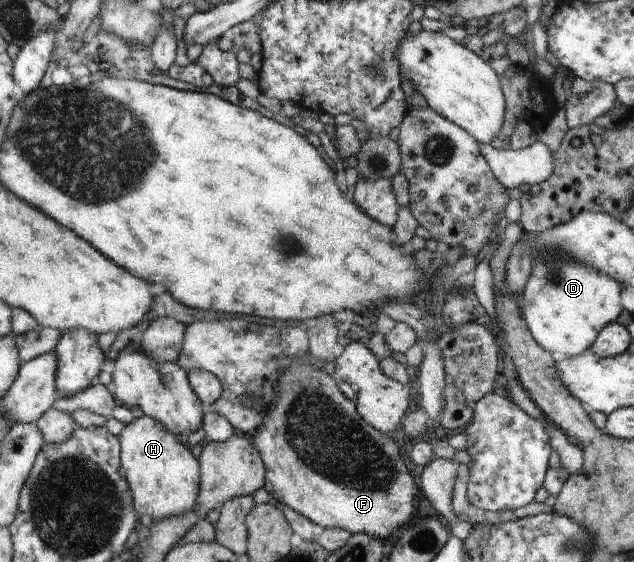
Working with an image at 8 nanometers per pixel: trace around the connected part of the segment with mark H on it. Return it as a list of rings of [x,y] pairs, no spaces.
[[[142,415],[134,418],[133,422],[126,424],[119,435],[122,441],[122,463],[125,475],[133,492],[133,503],[139,516],[149,514],[155,519],[167,518],[170,516],[184,515],[187,511],[194,509],[198,498],[199,488],[199,463],[191,450],[177,440],[175,433],[166,429],[158,420],[153,417]]]

